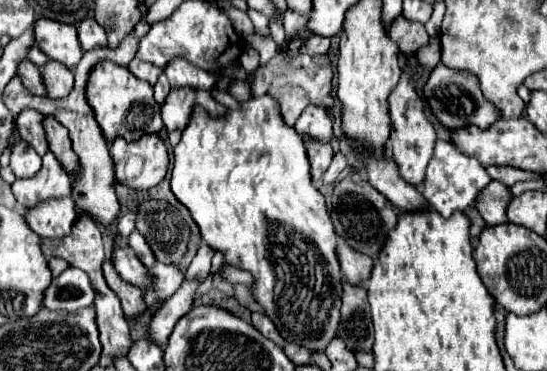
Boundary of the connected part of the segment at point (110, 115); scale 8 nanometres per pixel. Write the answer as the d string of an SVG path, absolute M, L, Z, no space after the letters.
M103 61L91 71L87 83L87 101L93 107L99 127L103 129L107 141L115 141L117 137L135 141L143 135L153 135L163 129L161 109L159 103L155 103L151 89L153 87L145 81L131 77L131 73L127 73L127 67L115 65L111 61Z

